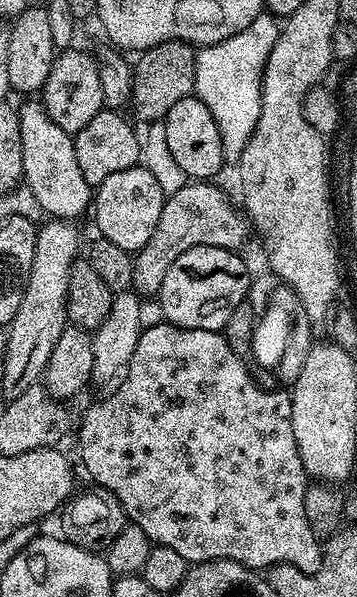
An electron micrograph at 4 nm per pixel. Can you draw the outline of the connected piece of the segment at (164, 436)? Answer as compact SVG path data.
M169 322L143 328L136 342L136 350L132 350L132 358L124 369L124 375L113 385L114 392L85 409L82 425L76 431L78 444L82 447L82 464L103 493L118 499L120 506L126 511L129 523L140 526L140 530L144 530L144 534L148 534L155 545L163 544L168 546L168 550L176 550L176 554L180 554L180 558L187 562L235 560L255 570L265 570L273 564L287 564L296 566L296 570L301 572L315 572L322 565L323 545L304 512L308 477L296 450L296 438L292 434L290 394L286 390L273 392L270 388L261 388L254 381L253 374L246 369L246 363L243 357L236 355L232 346L228 346L222 332L181 328Z

